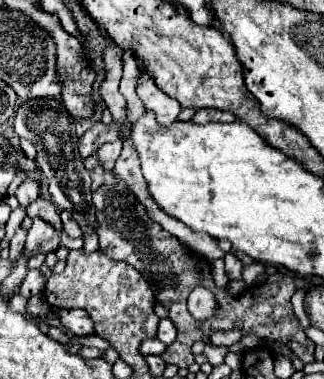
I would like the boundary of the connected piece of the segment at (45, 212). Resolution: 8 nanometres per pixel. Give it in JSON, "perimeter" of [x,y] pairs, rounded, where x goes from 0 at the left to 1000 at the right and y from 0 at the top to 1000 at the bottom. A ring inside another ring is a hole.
{"perimeter":[[[136,522],[105,528],[105,533],[80,549],[80,570],[93,570],[93,575],[130,575],[130,580],[148,580],[148,591],[160,591],[160,596],[173,602],[173,612],[179,612],[179,617],[191,617],[185,559],[179,559],[179,549],[173,549],[160,533],[148,533],[148,528],[136,528]]]}

